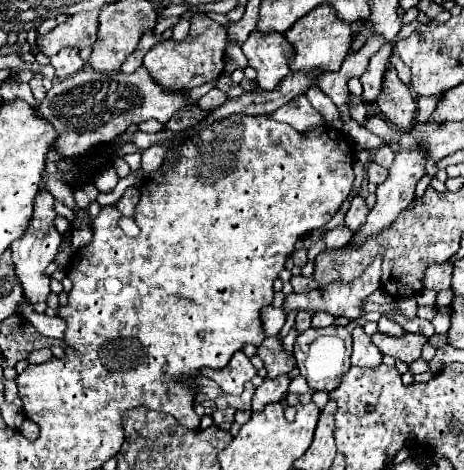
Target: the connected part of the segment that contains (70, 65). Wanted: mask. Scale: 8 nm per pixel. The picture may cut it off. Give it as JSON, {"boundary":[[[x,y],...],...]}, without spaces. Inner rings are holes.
{"boundary":[[[66,47],[54,57],[50,57],[50,63],[54,65],[58,79],[66,79],[84,67],[84,61],[80,59],[78,49],[72,49],[72,47]]]}

